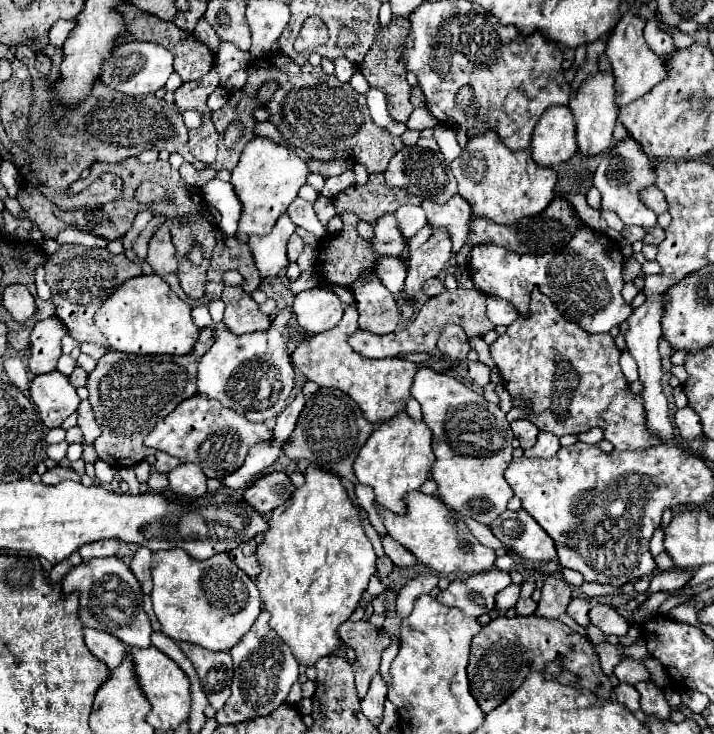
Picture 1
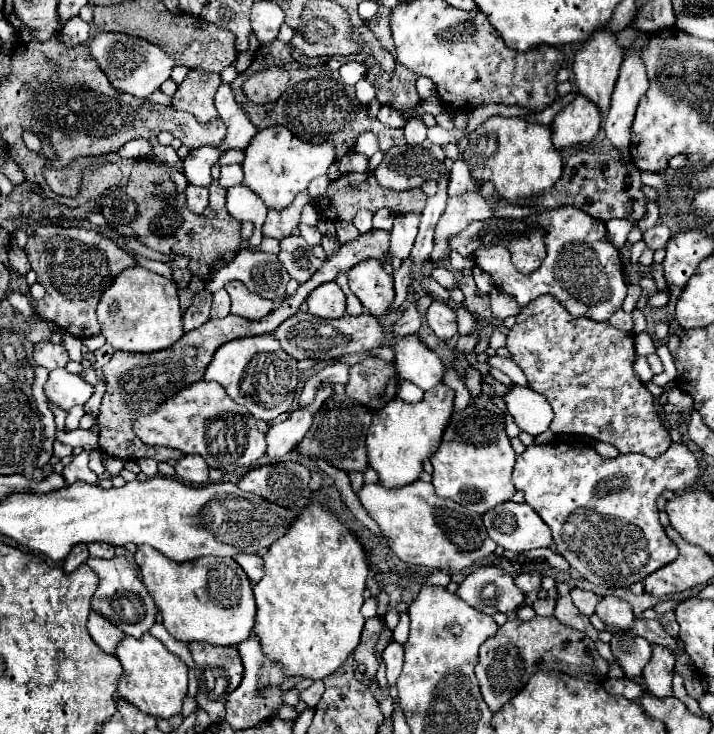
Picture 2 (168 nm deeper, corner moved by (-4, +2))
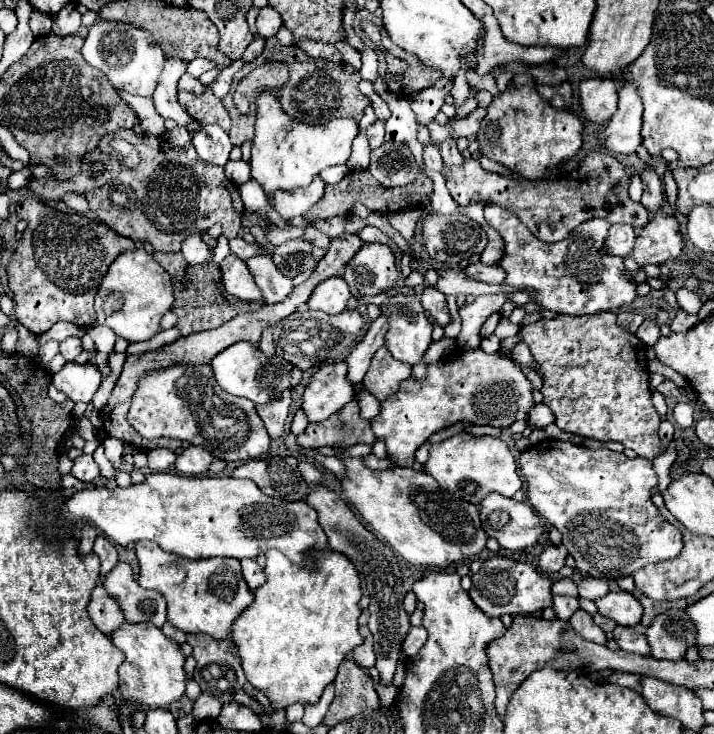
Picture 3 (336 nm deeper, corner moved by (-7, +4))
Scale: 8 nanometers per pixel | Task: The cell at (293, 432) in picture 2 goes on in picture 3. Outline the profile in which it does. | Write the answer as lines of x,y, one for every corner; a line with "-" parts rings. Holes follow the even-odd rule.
345,361
319,367
303,393
303,409
309,423
325,421
349,401
353,401
353,383
347,379

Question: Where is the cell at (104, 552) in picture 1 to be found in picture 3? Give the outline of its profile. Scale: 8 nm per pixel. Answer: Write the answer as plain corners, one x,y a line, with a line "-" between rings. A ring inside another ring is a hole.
97,537
93,545
93,553
97,553
97,557
101,559
101,579
117,565
119,557
117,557
117,549
107,537

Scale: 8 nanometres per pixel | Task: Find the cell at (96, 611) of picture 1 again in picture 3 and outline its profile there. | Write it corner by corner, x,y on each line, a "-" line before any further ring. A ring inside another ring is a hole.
117,563
103,579
107,593
119,601
129,623
153,623
163,627
167,621
165,599
157,591
141,589
127,563

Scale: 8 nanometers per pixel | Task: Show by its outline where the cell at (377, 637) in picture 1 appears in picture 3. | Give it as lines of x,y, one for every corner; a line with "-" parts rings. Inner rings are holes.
361,627
361,637
363,637
363,643
353,649
353,659
357,665
369,669
375,665
375,653
373,653
373,635
367,627

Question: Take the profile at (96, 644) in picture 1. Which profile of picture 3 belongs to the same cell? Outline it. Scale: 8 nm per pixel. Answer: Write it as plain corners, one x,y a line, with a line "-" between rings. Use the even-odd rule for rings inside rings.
101,583
95,585
95,589
91,591
89,617
93,619
97,629
101,629
101,633
105,633
105,635
111,635
113,629
121,627
125,621
121,607
117,605
115,599
109,597
109,593
105,591
105,587

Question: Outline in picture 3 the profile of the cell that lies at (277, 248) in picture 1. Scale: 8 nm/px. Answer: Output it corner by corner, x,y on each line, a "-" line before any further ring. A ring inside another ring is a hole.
321,177
313,179
309,187
297,187
291,191
275,191
273,205
283,219
303,215
325,195
325,183

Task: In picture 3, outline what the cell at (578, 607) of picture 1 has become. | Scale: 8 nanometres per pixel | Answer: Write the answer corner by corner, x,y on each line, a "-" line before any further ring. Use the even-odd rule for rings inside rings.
587,577
577,587
579,587
579,597
595,601
595,599
603,597
609,591
609,581
607,579
591,579
591,577

